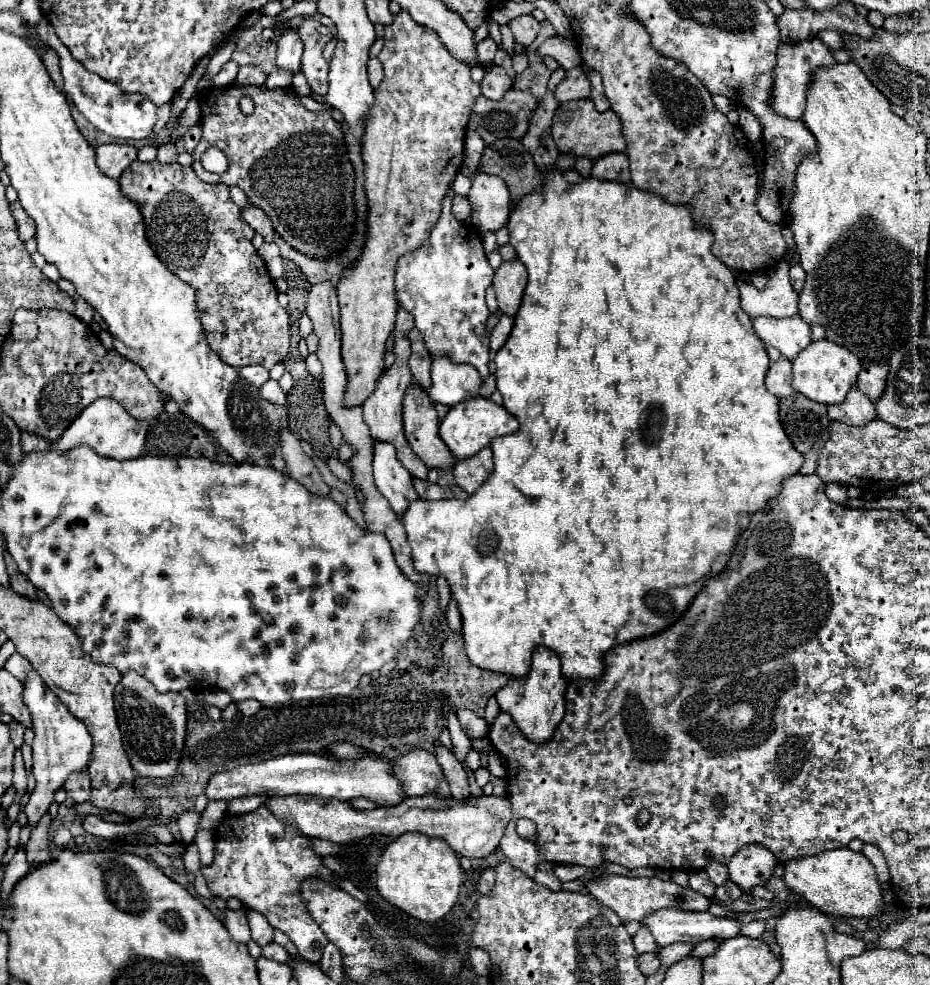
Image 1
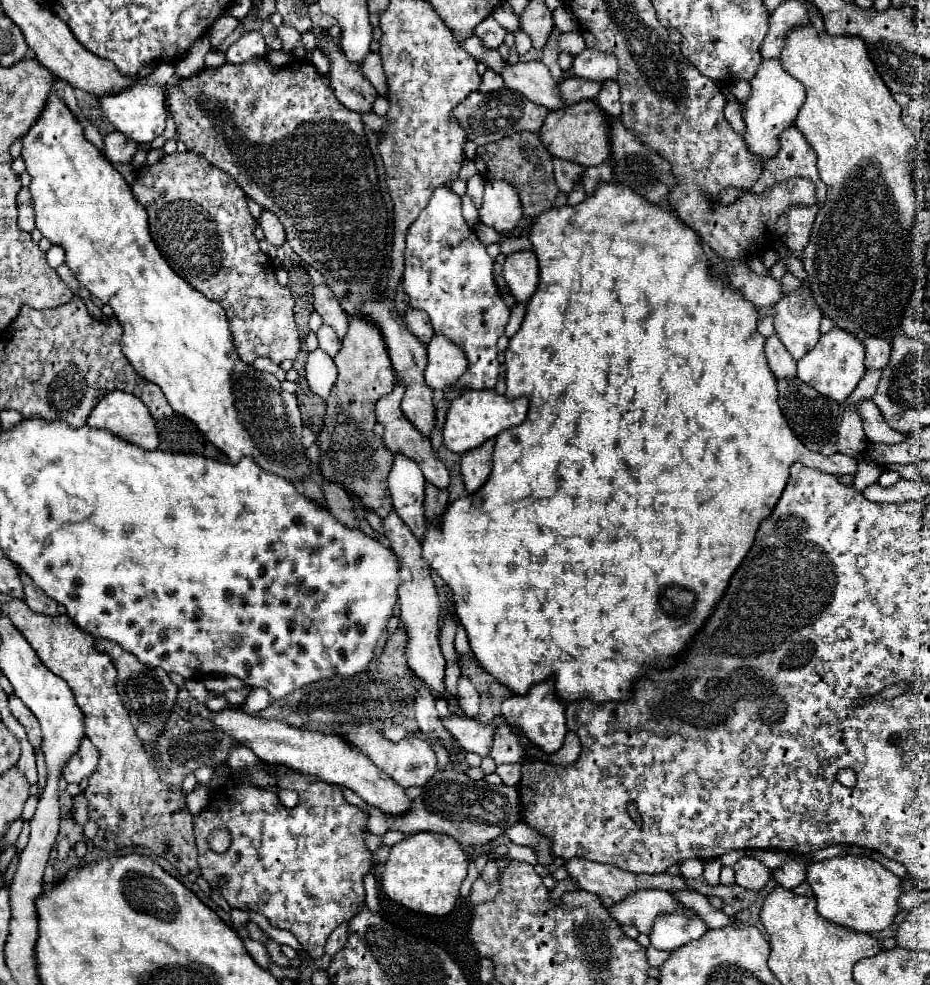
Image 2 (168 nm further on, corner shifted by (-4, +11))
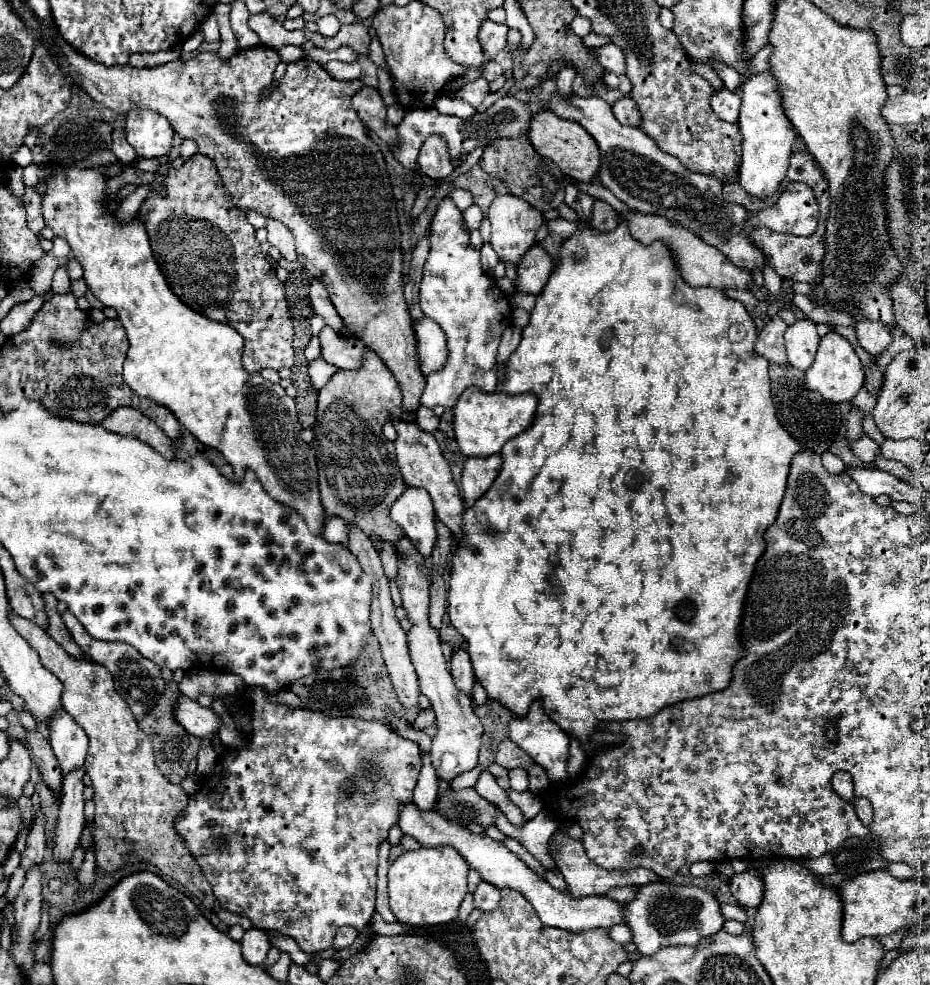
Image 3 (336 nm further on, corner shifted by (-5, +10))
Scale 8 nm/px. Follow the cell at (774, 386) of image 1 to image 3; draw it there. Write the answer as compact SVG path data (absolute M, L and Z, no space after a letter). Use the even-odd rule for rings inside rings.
M777 314L765 324L765 328L759 332L757 344L755 344L755 352L759 356L763 356L767 362L771 364L787 364L787 354L785 354L785 344L783 344L783 334L785 334L787 324L783 322L783 318L779 318Z

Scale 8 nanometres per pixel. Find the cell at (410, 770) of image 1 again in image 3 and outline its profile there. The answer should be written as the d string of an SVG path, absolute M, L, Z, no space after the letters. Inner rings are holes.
M253 688L253 706L249 710L253 718L253 734L247 750L233 750L229 748L225 756L221 758L209 778L205 778L199 786L199 792L189 798L187 808L183 810L183 816L177 820L177 832L185 838L191 854L195 856L197 864L201 866L201 872L209 880L215 898L219 900L221 908L235 912L239 916L247 916L255 928L261 930L277 930L289 938L293 938L303 952L319 952L331 948L333 936L339 926L355 926L355 930L363 930L375 910L375 882L377 882L377 846L381 840L387 838L389 828L397 822L397 804L399 802L411 802L413 788L417 784L417 776L421 772L421 752L419 746L403 736L399 736L389 726L377 722L377 720L357 720L357 718L333 718L317 712L307 710L295 710L283 704L271 704L265 700L267 692ZM217 773L221 778L213 778ZM225 838L227 846L217 850L215 840Z

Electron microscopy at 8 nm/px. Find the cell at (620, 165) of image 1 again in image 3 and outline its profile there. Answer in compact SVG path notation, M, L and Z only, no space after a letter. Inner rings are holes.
M593 200L593 214L591 222L597 230L613 230L619 222L619 214L605 202L605 200Z

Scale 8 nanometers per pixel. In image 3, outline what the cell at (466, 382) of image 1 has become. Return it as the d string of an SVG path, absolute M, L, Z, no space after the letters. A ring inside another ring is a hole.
M423 318L415 322L415 334L419 342L419 366L425 376L441 370L447 362L447 338L437 322Z

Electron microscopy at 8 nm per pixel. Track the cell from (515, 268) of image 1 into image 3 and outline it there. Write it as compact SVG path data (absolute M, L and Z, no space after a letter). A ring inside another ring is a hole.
M531 246L517 264L517 280L515 280L517 290L537 296L547 284L551 270L553 270L551 256L539 246Z

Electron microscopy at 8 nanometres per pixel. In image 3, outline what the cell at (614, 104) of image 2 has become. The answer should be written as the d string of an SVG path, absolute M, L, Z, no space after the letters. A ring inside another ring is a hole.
M623 96L619 98L613 106L613 114L615 118L621 122L621 124L627 124L627 126L639 126L639 110L635 106L635 102L629 98L629 96Z

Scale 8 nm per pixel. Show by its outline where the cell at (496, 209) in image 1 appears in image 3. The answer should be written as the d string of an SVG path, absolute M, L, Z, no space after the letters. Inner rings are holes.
M513 194L495 196L493 204L489 206L487 216L489 216L491 226L493 226L491 246L495 248L495 252L499 254L501 260L507 260L513 264L517 264L519 258L535 244L535 234L543 226L543 214Z

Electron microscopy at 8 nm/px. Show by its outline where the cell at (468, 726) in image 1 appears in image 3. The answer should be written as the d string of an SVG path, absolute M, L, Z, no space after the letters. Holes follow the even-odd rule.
M455 650L451 656L451 676L455 686L465 692L467 696L471 696L473 684L475 684L475 674L473 674L473 664L471 658L465 650Z

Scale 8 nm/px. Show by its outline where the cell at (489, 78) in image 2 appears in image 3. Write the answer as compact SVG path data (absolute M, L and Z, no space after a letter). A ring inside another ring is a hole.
M477 78L475 82L469 82L457 90L457 96L465 98L475 108L485 100L487 94L489 94L489 82L485 78Z

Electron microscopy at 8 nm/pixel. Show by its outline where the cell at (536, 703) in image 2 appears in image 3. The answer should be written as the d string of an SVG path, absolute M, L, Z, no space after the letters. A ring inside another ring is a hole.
M535 700L531 704L527 716L511 718L511 722L509 722L509 738L519 748L523 748L539 766L543 766L547 770L549 780L559 782L559 780L567 778L565 768L567 768L567 758L569 758L569 734L545 714L541 700Z

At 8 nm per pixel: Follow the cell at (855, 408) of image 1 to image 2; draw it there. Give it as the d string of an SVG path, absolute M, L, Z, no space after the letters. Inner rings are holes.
M862 401L858 405L862 421L864 421L864 431L870 443L882 443L882 445L894 445L906 441L906 437L894 429L890 429L882 417L882 413L876 409L872 401Z

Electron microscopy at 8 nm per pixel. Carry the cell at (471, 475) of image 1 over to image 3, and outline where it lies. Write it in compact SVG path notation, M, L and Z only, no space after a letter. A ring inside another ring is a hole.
M491 454L487 458L467 458L463 476L461 476L461 492L465 506L473 506L477 498L481 498L501 468L501 454Z

